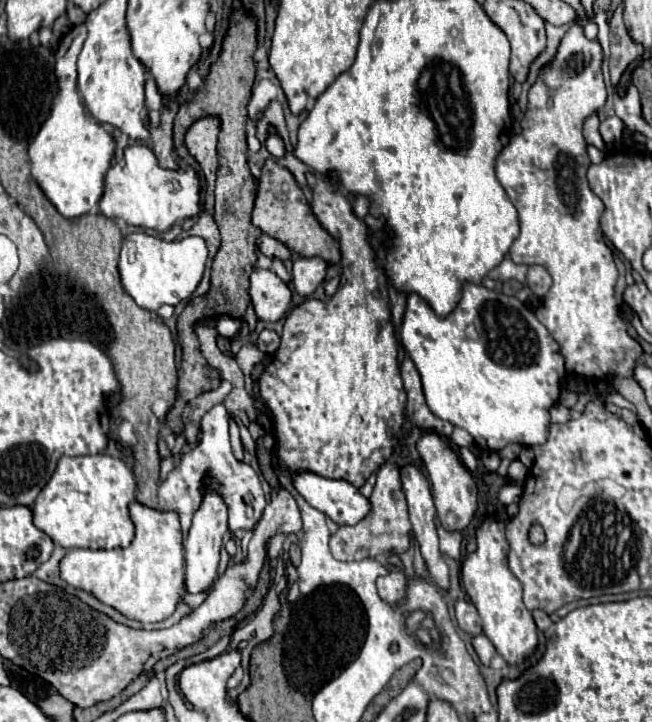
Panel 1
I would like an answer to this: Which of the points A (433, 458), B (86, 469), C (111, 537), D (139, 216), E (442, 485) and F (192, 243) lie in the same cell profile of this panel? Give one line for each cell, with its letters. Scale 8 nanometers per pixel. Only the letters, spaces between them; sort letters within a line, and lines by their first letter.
A E
B C
D
F

